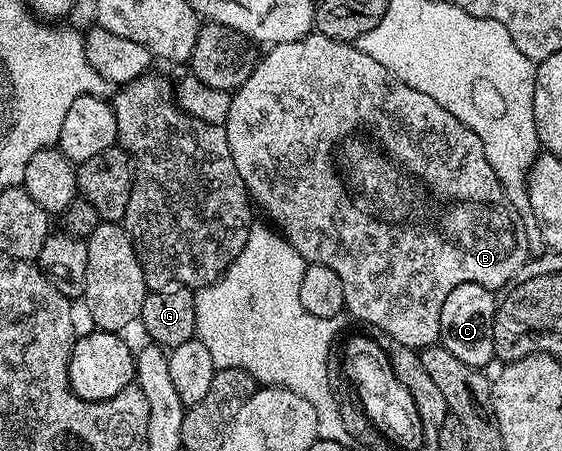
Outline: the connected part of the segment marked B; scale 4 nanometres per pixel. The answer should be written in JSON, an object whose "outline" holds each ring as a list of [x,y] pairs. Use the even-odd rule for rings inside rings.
{"outline":[[[315,30],[299,40],[273,45],[267,52],[270,53],[257,61],[251,76],[233,93],[224,125],[232,158],[240,170],[240,178],[246,183],[251,201],[275,220],[273,223],[277,231],[306,259],[307,265],[330,267],[340,276],[347,313],[351,312],[370,328],[381,328],[386,334],[392,334],[396,342],[404,342],[404,346],[415,350],[439,343],[442,335],[440,312],[444,310],[444,298],[448,298],[456,286],[472,282],[491,290],[502,289],[528,261],[526,233],[520,224],[518,228],[516,213],[507,201],[500,178],[496,178],[496,170],[488,166],[480,138],[476,138],[476,134],[472,134],[464,122],[448,114],[440,102],[400,82],[400,78],[380,66],[376,58],[368,58],[368,54],[364,54],[353,43],[333,40]]]}

